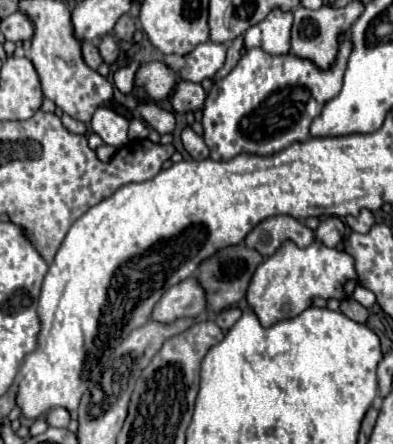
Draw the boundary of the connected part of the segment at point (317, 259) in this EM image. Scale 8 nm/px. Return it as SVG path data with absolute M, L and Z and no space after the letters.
M285 241L277 253L273 253L267 261L263 261L249 285L247 305L257 313L261 325L269 327L285 317L293 317L305 311L311 305L313 297L323 299L347 299L351 297L357 285L357 271L353 265L353 257L347 251L337 251L325 247L321 241L313 241L313 245L301 249L293 241Z

